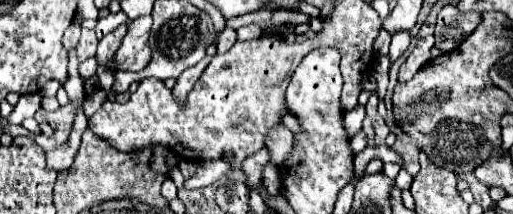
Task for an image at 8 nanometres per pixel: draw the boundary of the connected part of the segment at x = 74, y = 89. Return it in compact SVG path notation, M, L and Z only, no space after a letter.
M74 50L70 52L68 72L70 72L70 76L68 76L66 84L64 84L64 90L68 92L70 100L78 102L78 100L82 100L82 96L84 96L84 80L82 80L80 74L78 74L78 58L76 58L76 52L74 52Z

